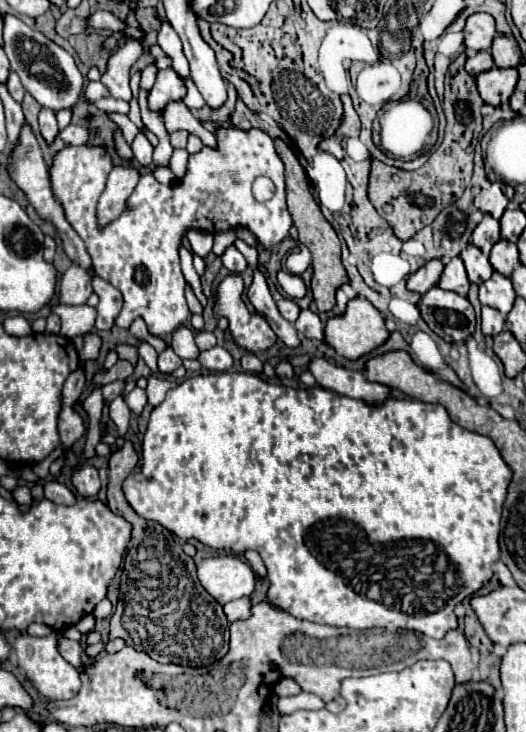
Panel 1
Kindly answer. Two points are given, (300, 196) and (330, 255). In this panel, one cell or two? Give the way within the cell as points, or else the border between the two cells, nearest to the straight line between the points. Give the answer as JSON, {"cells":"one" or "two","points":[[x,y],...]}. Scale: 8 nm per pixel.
{"cells":"one","points":[[326,235]]}

